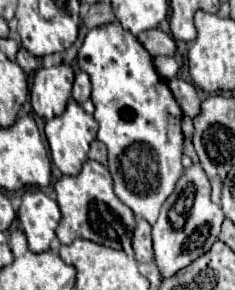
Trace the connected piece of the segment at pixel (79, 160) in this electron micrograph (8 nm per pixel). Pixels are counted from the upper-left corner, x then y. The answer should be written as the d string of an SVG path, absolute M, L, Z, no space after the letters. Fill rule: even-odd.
M68 101L66 111L46 121L46 139L52 163L64 175L80 173L80 165L88 159L88 147L96 139L98 123L88 115L80 103Z

